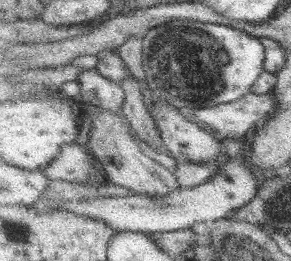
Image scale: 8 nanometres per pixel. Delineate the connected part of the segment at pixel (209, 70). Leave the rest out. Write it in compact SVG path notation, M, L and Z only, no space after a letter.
M177 20L156 27L145 36L145 70L146 81L153 88L161 90L162 97L182 110L193 112L199 109L220 106L237 102L257 85L257 81L268 70L266 69L266 46L261 37L221 24L189 22Z

